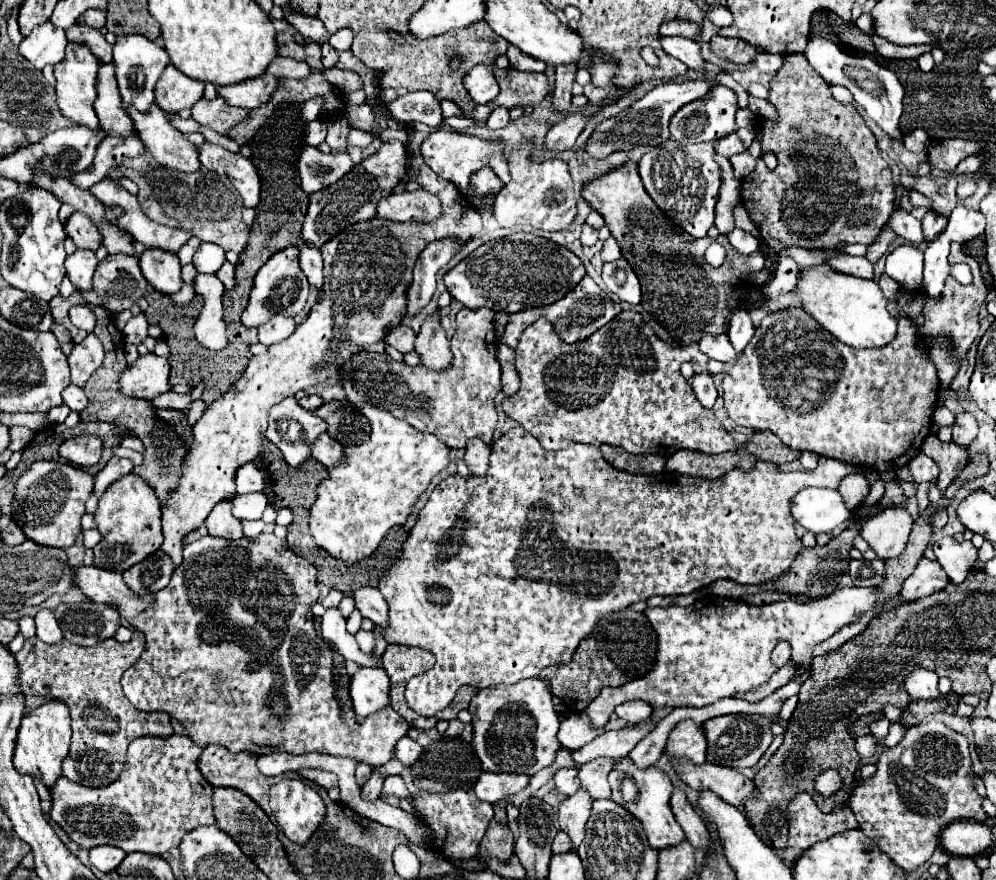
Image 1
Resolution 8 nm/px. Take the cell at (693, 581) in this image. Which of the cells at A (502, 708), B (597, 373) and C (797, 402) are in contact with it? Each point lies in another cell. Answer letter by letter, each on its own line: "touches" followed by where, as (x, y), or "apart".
A: touches (506, 683)
B: touches (561, 447)
C: touches (838, 460)

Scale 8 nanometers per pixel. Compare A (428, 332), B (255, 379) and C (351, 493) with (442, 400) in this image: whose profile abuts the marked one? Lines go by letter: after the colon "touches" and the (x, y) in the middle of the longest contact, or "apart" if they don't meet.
A: touches (446, 366)
B: touches (349, 360)
C: touches (403, 420)

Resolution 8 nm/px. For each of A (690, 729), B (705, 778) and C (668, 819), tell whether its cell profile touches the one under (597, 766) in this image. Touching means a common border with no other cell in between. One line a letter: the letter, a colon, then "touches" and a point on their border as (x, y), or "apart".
A: apart
B: apart
C: touches (608, 780)

